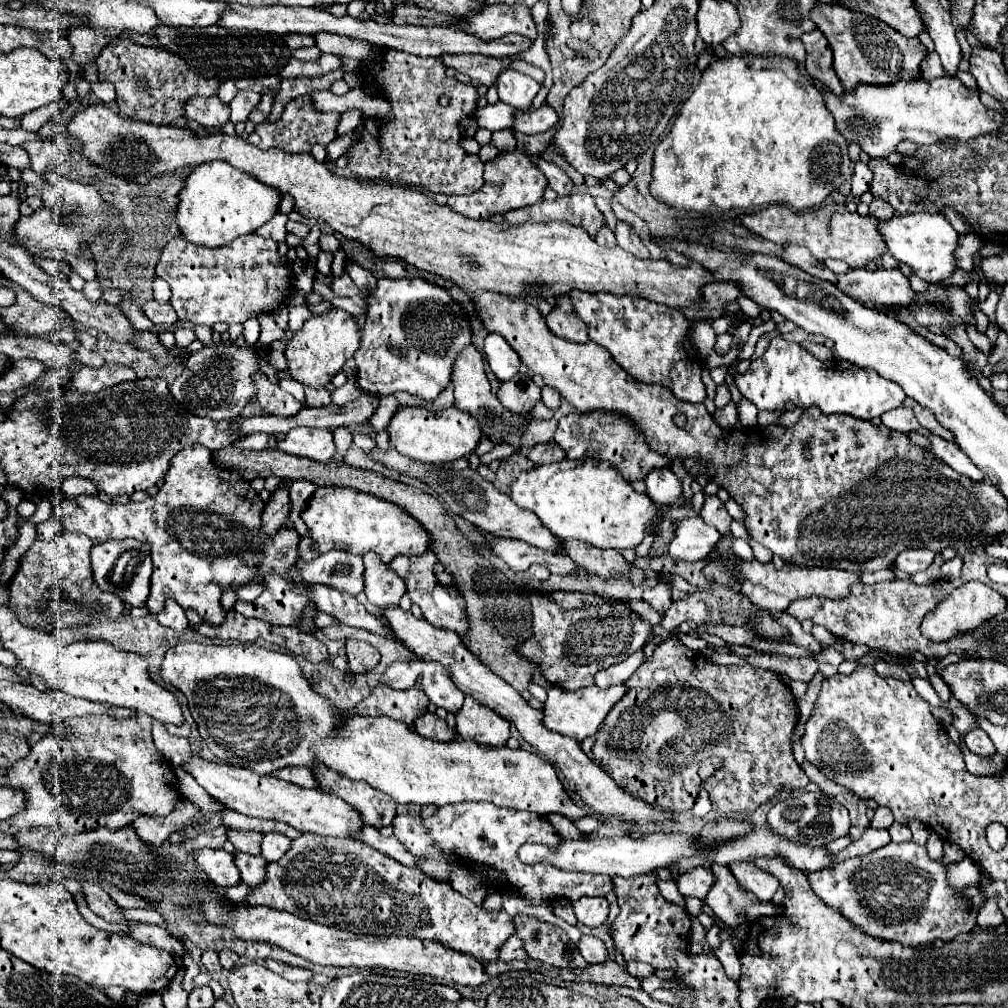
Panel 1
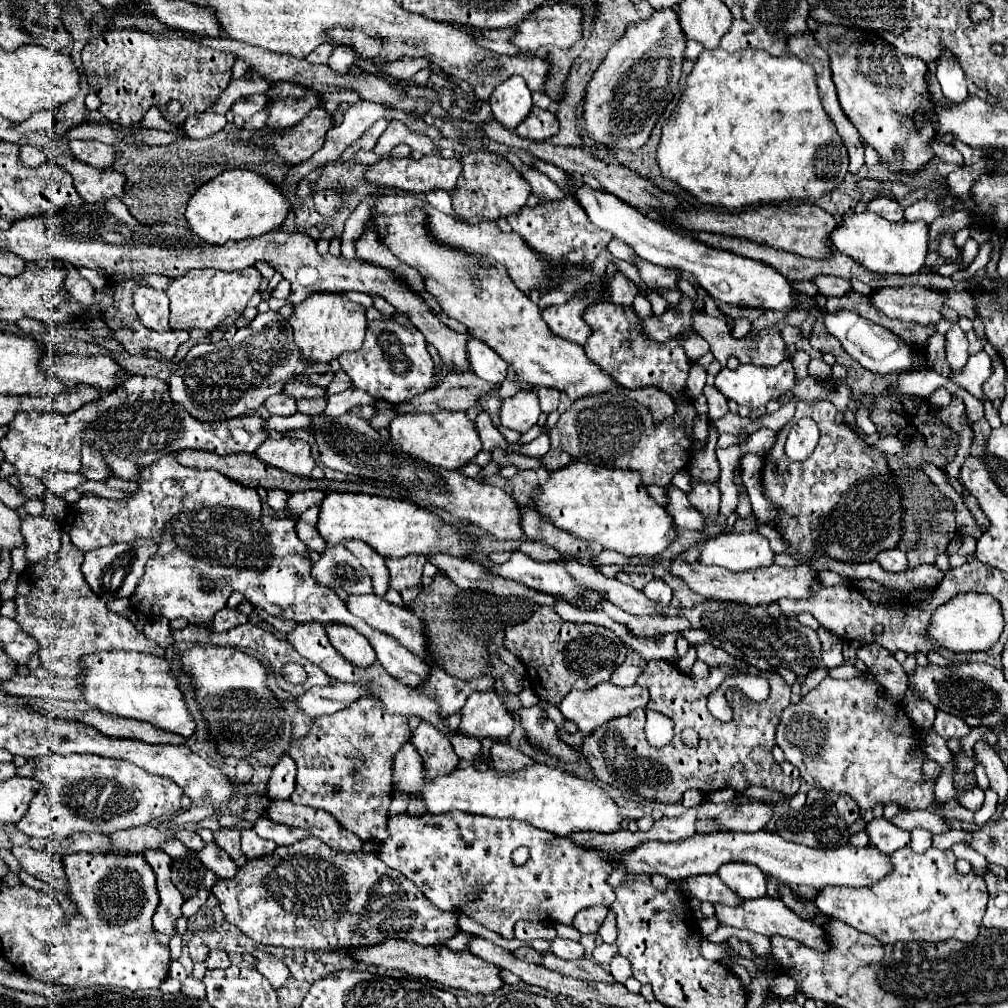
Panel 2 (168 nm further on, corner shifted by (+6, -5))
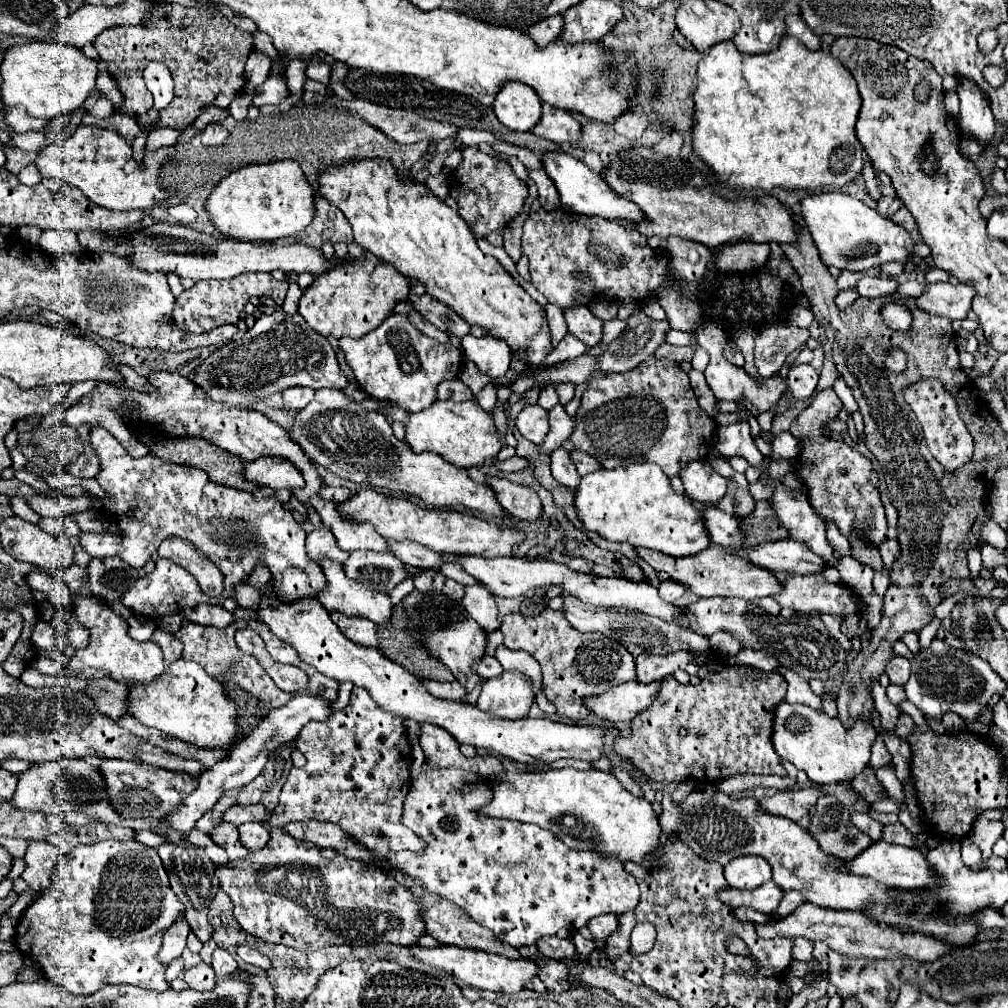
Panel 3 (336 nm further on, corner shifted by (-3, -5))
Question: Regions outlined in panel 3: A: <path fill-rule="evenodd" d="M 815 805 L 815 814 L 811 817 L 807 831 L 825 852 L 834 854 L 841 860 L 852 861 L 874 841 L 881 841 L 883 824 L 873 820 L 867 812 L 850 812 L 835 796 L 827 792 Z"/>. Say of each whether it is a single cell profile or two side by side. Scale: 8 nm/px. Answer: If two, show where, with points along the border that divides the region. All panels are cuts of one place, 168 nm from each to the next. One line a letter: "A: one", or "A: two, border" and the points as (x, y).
A: two, border (852, 812), (849, 815), (849, 819), (874, 840)

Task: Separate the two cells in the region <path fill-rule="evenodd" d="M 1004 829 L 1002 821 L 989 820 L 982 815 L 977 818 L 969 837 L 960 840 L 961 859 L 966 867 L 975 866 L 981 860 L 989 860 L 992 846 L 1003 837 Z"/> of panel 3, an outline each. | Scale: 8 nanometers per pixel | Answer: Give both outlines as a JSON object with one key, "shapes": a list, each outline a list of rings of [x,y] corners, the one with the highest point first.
{"shapes":[[[[980,816],[972,827],[969,838],[972,838],[974,844],[980,848],[982,858],[984,861],[989,860],[992,856],[992,849],[994,844],[1004,834],[1005,825],[1002,821],[989,820]]],[[[966,837],[960,840],[961,841],[961,859],[966,867],[975,866],[979,864],[982,858],[982,852],[980,848],[974,844],[972,838]]]]}

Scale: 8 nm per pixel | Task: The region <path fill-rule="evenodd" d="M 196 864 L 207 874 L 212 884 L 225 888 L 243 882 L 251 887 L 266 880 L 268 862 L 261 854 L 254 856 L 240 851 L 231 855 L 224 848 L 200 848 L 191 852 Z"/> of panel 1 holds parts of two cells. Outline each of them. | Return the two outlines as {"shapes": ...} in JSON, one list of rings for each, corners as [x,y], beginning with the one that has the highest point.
{"shapes":[[[[204,847],[192,850],[191,854],[212,884],[219,886],[219,888],[235,886],[241,882],[233,854],[225,851],[224,848]]],[[[240,851],[233,853],[233,859],[240,874],[241,882],[256,887],[266,880],[268,862],[261,854],[254,856]]]]}

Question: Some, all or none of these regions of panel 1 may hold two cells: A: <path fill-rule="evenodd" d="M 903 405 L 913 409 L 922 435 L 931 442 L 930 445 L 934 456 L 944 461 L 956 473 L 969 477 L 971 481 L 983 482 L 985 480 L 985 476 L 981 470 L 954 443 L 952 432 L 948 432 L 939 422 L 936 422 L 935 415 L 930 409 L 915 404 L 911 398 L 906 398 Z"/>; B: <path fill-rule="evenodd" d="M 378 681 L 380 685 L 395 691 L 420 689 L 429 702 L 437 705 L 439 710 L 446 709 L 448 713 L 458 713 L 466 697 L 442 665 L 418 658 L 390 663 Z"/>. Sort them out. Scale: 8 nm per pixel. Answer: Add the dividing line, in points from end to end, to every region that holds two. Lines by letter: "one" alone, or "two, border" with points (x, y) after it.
A: two, border (921, 429), (924, 427), (933, 434), (953, 442)
B: one

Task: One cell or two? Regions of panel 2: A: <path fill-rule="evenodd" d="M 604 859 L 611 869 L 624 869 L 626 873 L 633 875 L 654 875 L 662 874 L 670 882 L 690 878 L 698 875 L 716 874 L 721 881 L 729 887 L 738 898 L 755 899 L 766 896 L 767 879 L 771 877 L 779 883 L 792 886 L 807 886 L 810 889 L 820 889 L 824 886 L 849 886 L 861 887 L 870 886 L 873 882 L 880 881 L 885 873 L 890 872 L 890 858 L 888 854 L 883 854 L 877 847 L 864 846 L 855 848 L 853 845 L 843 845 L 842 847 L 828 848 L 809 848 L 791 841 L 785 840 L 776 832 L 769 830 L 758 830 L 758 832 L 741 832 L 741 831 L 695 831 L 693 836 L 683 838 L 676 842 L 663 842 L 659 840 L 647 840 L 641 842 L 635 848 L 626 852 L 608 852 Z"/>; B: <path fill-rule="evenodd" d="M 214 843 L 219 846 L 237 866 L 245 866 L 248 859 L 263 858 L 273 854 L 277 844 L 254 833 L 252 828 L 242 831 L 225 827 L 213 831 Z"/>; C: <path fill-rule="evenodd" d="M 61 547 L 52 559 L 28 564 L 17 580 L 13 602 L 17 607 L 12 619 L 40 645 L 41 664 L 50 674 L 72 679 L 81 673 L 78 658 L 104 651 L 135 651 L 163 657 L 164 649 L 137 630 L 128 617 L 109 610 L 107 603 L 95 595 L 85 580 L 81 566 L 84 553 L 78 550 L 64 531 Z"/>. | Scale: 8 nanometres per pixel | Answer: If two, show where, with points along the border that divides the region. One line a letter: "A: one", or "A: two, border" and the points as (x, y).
A: two, border (717, 872), (722, 865), (729, 861), (744, 861), (753, 864), (765, 877)
B: two, border (241, 831), (240, 849), (247, 859)
C: one

